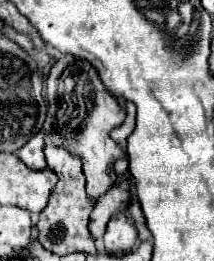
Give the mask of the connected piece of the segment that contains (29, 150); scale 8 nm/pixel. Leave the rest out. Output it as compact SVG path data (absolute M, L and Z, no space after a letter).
M37 134L33 136L23 148L17 150L17 156L33 170L43 170L47 166L45 156L43 156L43 136Z

